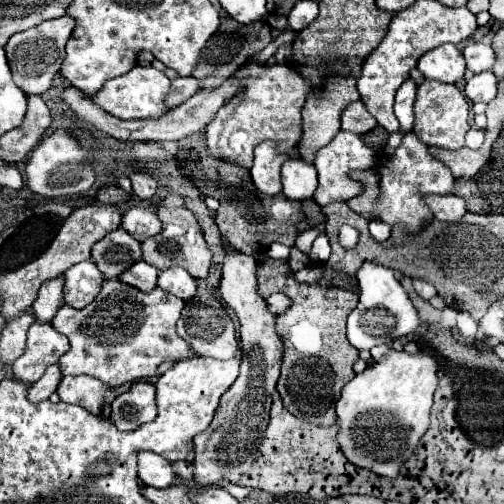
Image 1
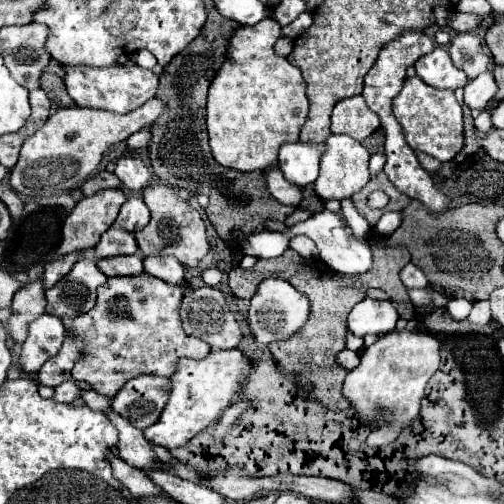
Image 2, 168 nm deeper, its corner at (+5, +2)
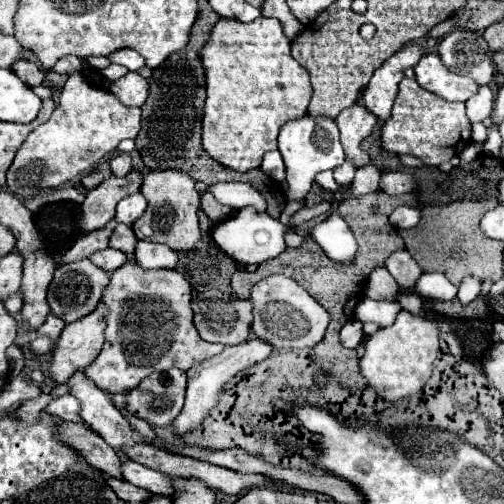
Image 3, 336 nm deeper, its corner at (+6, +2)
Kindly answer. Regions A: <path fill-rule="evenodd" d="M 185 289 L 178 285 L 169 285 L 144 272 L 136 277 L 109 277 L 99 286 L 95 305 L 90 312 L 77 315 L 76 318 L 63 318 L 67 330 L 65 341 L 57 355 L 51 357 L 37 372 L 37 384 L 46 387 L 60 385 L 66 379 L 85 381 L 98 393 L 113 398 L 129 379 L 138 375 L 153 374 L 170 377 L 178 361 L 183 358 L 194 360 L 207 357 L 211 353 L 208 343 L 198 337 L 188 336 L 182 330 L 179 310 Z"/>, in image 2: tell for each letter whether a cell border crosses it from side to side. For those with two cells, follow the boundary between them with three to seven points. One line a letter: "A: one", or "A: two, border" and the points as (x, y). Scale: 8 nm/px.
A: two, border (67, 333), (80, 342), (80, 356), (71, 368), (71, 377)

